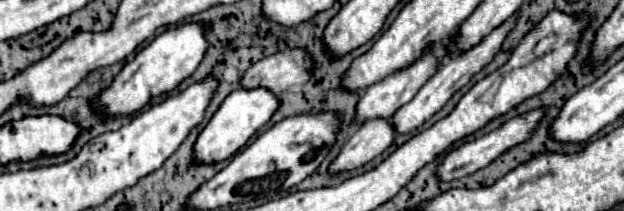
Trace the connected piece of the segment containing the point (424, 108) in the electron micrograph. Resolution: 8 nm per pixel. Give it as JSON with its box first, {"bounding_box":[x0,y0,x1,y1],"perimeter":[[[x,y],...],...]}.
{"bounding_box":[392,19,516,133],"perimeter":[[[506,19],[502,25],[498,25],[498,29],[492,29],[492,33],[488,33],[486,37],[482,37],[482,41],[480,41],[478,45],[474,45],[474,49],[468,49],[466,53],[462,53],[462,57],[450,57],[450,61],[444,63],[444,65],[436,71],[436,75],[434,75],[432,79],[428,79],[428,83],[416,93],[416,97],[414,97],[412,101],[408,101],[406,105],[402,105],[402,107],[394,113],[392,123],[394,123],[396,131],[398,131],[398,133],[414,131],[414,129],[420,127],[424,121],[428,121],[434,113],[438,113],[458,89],[462,89],[476,73],[482,71],[484,65],[488,65],[488,63],[496,57],[498,49],[502,47],[502,41],[506,39],[506,33],[510,33],[510,29],[514,29],[514,25],[516,25],[514,19]]]}

